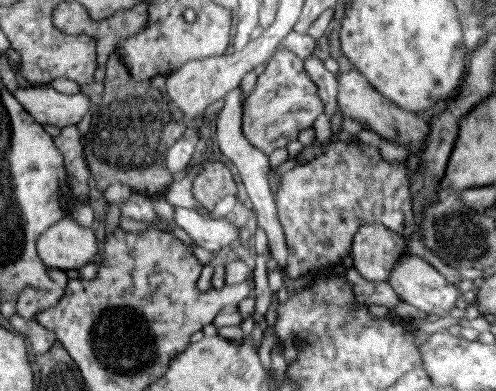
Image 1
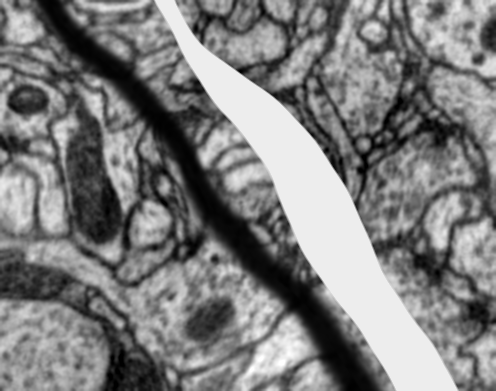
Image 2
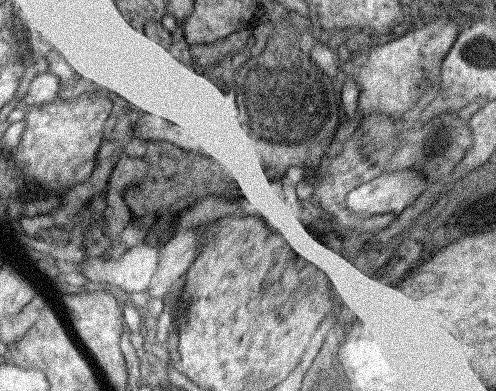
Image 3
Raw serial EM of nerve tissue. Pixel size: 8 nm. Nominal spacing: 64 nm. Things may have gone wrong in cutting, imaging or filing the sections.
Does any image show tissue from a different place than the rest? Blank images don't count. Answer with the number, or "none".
none

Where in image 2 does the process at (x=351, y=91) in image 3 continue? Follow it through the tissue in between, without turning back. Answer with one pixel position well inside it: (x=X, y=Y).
(x=101, y=176)

